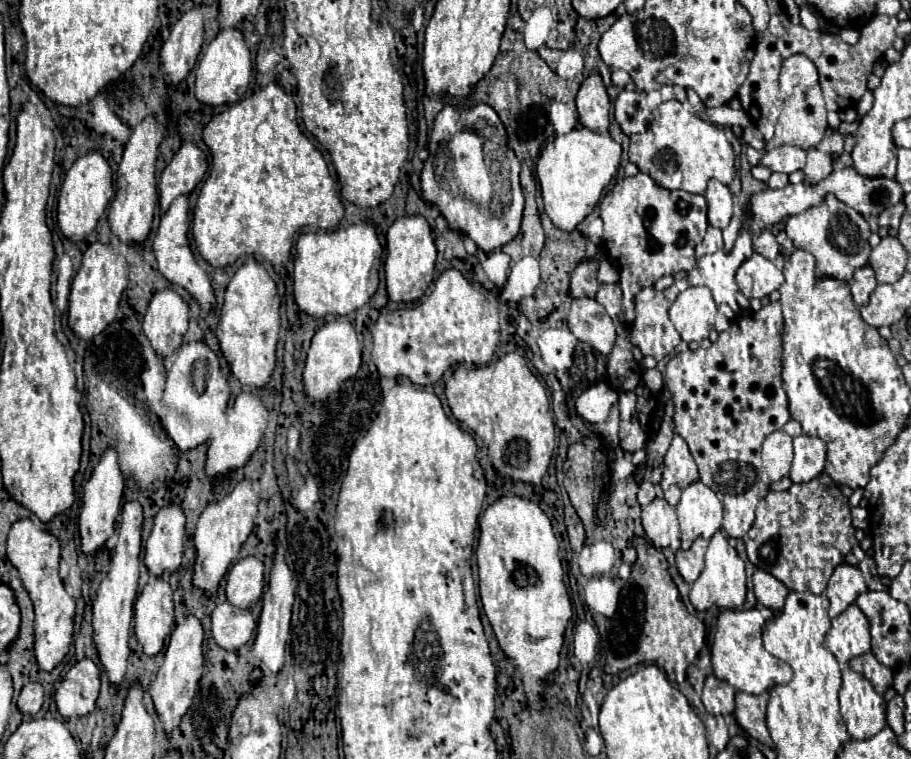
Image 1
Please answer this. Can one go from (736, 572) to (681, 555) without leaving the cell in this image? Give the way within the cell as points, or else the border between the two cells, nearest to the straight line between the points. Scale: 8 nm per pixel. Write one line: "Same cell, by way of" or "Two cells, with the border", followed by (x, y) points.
Two cells, with the border (691, 585), (698, 579), (698, 576), (700, 576), (700, 574), (702, 573), (703, 561), (706, 553), (706, 548), (708, 547), (708, 541)

